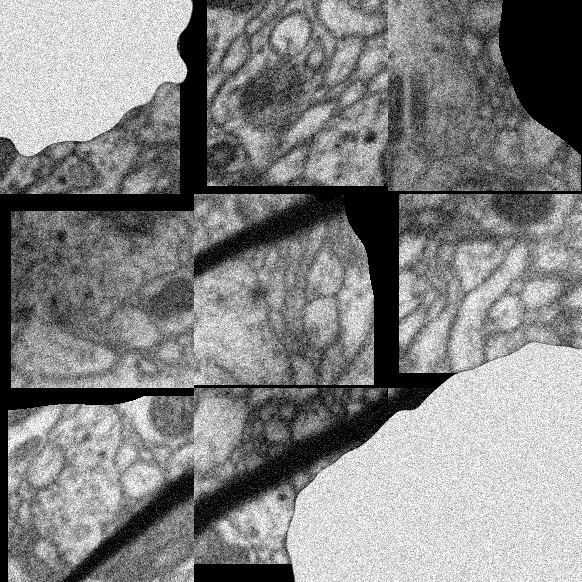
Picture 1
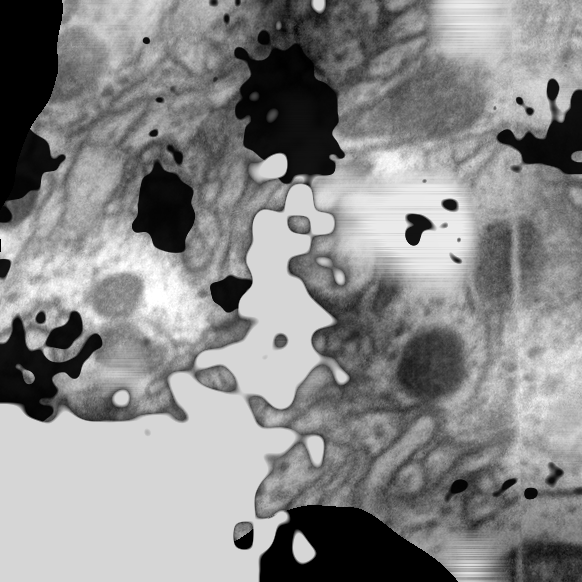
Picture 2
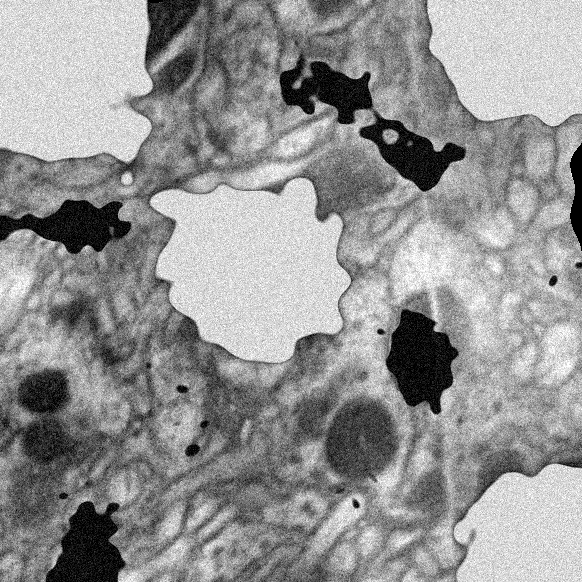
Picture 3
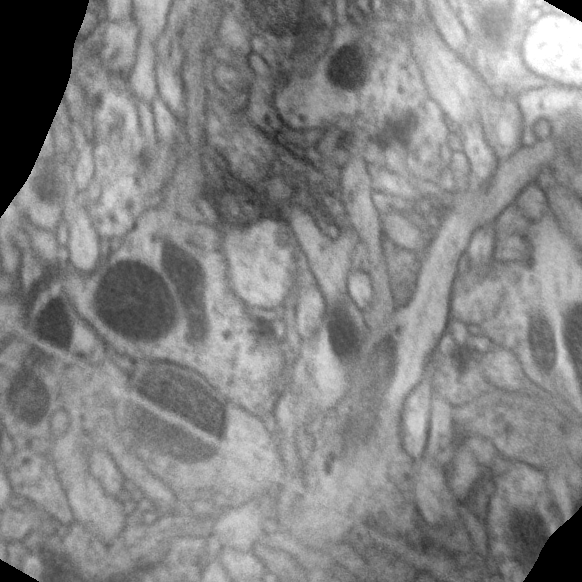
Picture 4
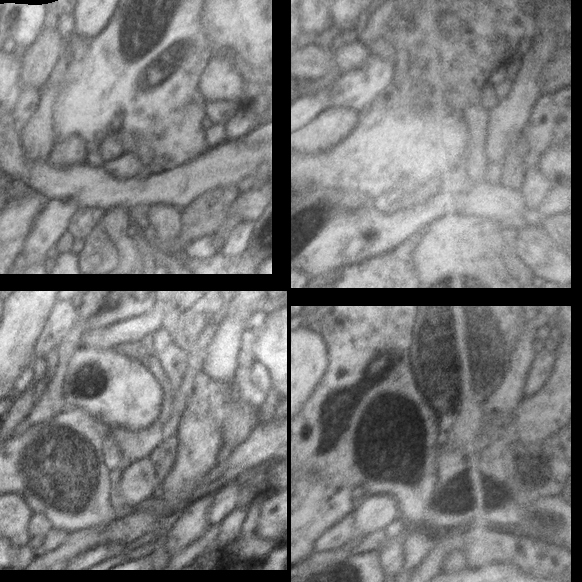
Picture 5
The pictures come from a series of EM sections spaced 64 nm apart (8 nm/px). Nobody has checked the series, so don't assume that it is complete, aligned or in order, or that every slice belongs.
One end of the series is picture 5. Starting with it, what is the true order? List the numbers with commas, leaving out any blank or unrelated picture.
5, 4, 3, 2, 1

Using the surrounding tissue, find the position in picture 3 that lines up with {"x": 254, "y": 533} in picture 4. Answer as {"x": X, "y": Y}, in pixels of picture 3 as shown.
{"x": 486, "y": 210}

